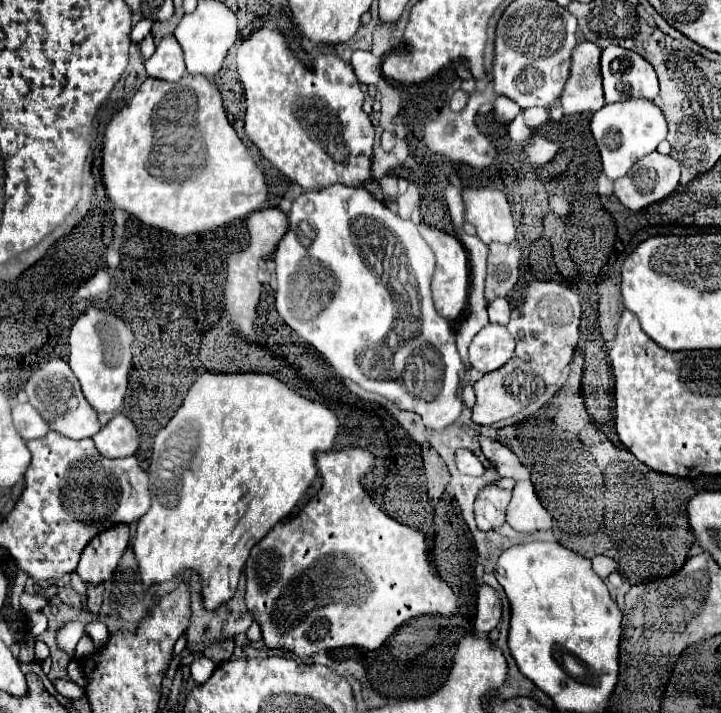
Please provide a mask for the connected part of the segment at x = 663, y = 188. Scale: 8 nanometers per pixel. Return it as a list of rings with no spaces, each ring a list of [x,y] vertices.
[[[652,152],[638,160],[630,172],[614,184],[616,198],[630,210],[640,210],[666,198],[680,180],[680,164],[672,156]]]

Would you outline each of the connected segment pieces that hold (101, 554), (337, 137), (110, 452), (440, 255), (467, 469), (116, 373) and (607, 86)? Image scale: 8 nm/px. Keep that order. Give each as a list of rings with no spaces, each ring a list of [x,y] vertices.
[[[116,524],[96,534],[82,550],[76,568],[78,576],[90,584],[108,580],[116,570],[128,542],[130,542],[130,530],[126,524]]]
[[[260,28],[238,46],[236,68],[244,84],[248,104],[244,120],[246,134],[262,156],[284,176],[300,184],[304,190],[326,188],[336,182],[360,186],[372,178],[370,154],[374,144],[374,126],[370,124],[368,114],[362,110],[364,94],[350,64],[336,54],[318,54],[314,64],[308,68],[288,48],[288,40],[278,28]]]
[[[116,414],[92,440],[98,452],[106,458],[124,458],[138,450],[136,426],[124,414]]]
[[[428,226],[422,228],[422,236],[436,254],[436,272],[434,272],[434,278],[432,278],[432,296],[434,296],[436,310],[438,310],[440,316],[444,316],[448,320],[456,320],[462,314],[462,310],[466,308],[466,302],[468,302],[468,276],[470,276],[470,270],[468,270],[466,250],[464,250],[464,246],[460,244],[460,240],[456,236],[444,234],[444,232],[428,228]]]
[[[460,450],[460,454],[456,454],[456,466],[462,474],[470,474],[470,476],[482,476],[484,474],[482,462],[470,450]]]
[[[90,308],[74,322],[68,344],[70,344],[68,364],[76,374],[76,378],[80,380],[88,404],[96,412],[118,412],[126,396],[128,372],[132,362],[130,328],[114,314],[106,314],[98,308]]]
[[[608,46],[602,48],[602,80],[606,102],[620,102],[626,98],[656,98],[658,96],[658,78],[650,62],[640,54]]]

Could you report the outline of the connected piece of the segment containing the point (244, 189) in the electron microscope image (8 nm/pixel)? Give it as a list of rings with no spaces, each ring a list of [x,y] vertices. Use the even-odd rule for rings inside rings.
[[[186,74],[180,82],[174,82],[174,84],[164,82],[164,80],[158,80],[158,78],[148,78],[138,88],[138,92],[134,94],[134,98],[118,114],[114,114],[114,118],[106,126],[102,160],[104,160],[102,162],[102,182],[106,186],[106,192],[108,192],[108,198],[112,200],[112,204],[116,208],[122,208],[128,214],[136,216],[142,224],[146,224],[150,228],[168,230],[168,232],[172,232],[176,236],[188,236],[188,234],[196,234],[196,232],[204,232],[204,230],[214,230],[218,226],[224,226],[228,222],[234,222],[238,218],[246,218],[248,214],[252,214],[252,212],[256,212],[260,208],[266,208],[266,204],[268,204],[268,184],[264,180],[264,174],[256,166],[256,162],[252,160],[252,156],[248,154],[248,148],[238,138],[238,134],[232,128],[232,124],[228,122],[226,112],[224,112],[224,106],[222,106],[222,96],[220,96],[218,88],[210,80],[206,80],[204,76],[190,76],[190,74]],[[156,118],[158,118],[158,150],[154,150],[156,148],[156,136],[154,136],[156,134],[156,128],[154,128],[154,120]]]

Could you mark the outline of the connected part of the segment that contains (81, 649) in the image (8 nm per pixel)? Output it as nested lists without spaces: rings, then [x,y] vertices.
[[[82,636],[80,642],[78,642],[78,646],[76,646],[76,658],[88,656],[88,654],[92,654],[94,650],[96,650],[96,646],[94,646],[94,642],[90,640],[90,636]]]

